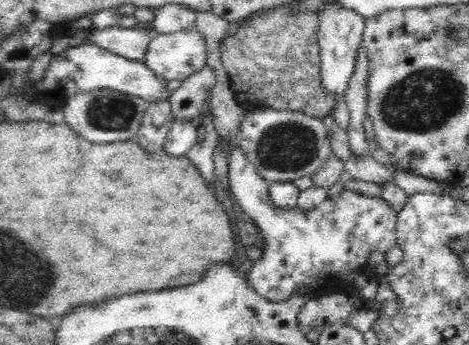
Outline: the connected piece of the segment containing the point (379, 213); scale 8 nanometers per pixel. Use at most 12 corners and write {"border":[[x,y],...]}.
{"border":[[237,142],[231,196],[266,242],[249,282],[269,302],[345,288],[397,244],[380,196],[273,203]]}

